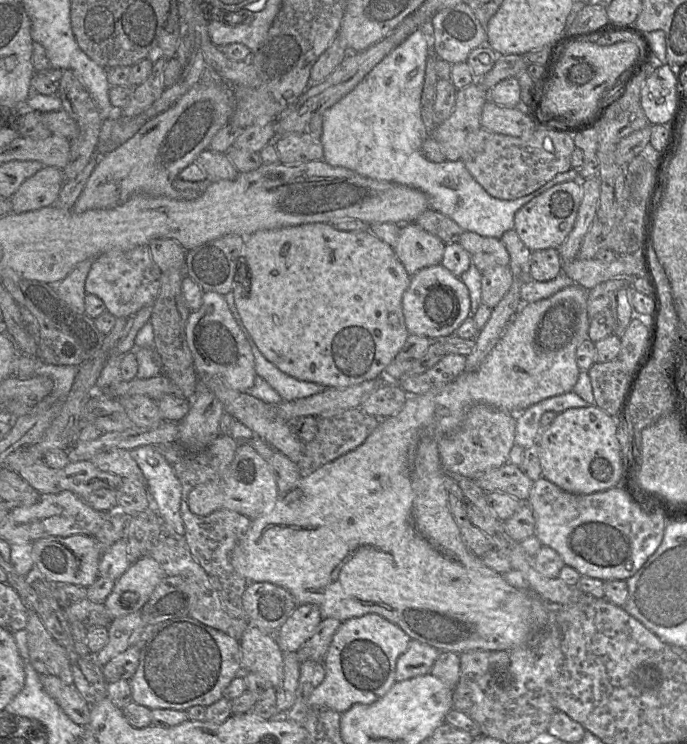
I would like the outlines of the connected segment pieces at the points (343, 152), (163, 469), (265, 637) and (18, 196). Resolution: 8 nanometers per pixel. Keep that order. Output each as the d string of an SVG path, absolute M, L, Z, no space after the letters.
M418 29L387 54L350 93L323 113L323 131L320 141L324 151L323 160L326 163L347 168L364 177L418 189L427 196L429 210L435 210L449 217L464 231L497 239L501 239L505 232L514 229L516 212L532 199L558 183L581 181L578 171L571 168L557 174L542 187L526 196L515 200L501 200L490 196L469 173L461 160L445 160L441 163L427 160L422 154L421 147L428 136L420 114L427 54L425 35L421 29Z
M154 445L132 449L130 454L145 477L160 520L178 535L184 536L185 528L180 513L182 486L172 467Z
M249 625L240 638L242 670L269 680L277 689L283 681L284 661L274 633L265 633Z
M44 166L26 179L11 197L11 213L34 211L55 204L65 181L61 169Z

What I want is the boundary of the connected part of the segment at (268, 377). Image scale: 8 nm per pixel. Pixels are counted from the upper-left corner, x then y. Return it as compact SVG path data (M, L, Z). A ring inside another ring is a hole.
M232 291L224 295L232 315L251 346L255 359L256 374L263 378L282 397L283 401L293 401L323 392L326 387L314 382L298 380L278 369L268 361L258 349L250 333L243 324L234 301Z

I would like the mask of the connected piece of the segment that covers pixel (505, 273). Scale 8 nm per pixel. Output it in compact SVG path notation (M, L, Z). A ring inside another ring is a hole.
M495 266L481 274L481 303L492 310L514 285L509 266Z

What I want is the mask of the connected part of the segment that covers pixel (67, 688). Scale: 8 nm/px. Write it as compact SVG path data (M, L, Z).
M40 674L41 684L62 710L77 724L86 726L90 721L90 705L74 684L66 684L59 677Z

